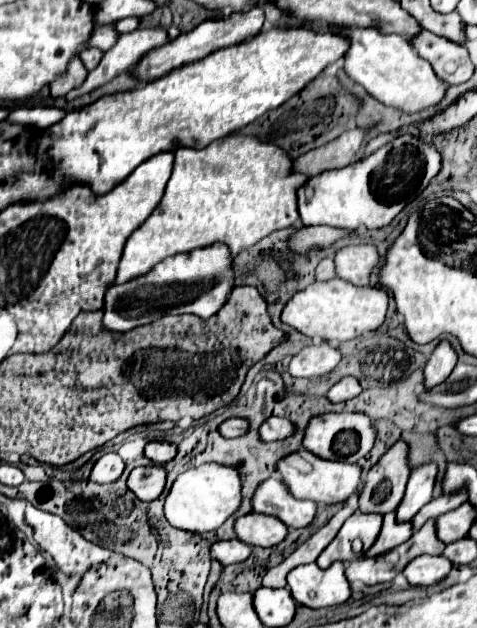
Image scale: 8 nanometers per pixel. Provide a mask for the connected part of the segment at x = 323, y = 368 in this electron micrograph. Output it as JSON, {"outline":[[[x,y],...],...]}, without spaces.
{"outline":[[[311,344],[303,348],[297,356],[293,356],[289,364],[289,374],[293,378],[315,378],[329,374],[341,360],[337,348],[327,344]]]}

